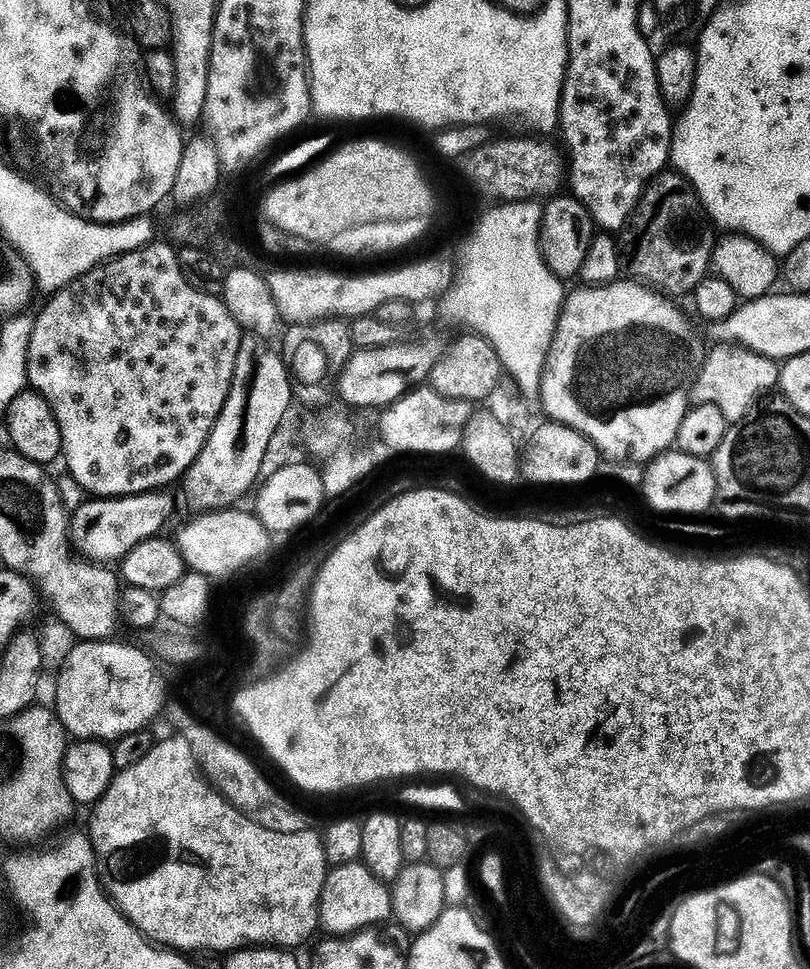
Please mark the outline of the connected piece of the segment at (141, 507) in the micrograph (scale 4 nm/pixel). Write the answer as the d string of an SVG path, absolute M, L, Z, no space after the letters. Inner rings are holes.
M164 490L89 501L73 511L70 536L75 549L85 559L98 564L104 564L106 560L121 561L136 545L157 537L174 510L174 500Z

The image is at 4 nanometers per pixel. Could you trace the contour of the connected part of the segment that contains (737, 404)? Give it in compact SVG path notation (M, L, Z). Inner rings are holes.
M720 346L714 350L716 351L705 360L696 378L702 394L701 403L718 406L730 424L741 423L753 400L777 385L779 367L770 358L736 346Z

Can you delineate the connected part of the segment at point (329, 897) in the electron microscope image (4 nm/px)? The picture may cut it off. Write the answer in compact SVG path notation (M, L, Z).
M363 862L338 864L329 871L320 895L319 927L333 937L348 937L353 933L375 929L383 920L392 920L392 888L378 879Z

